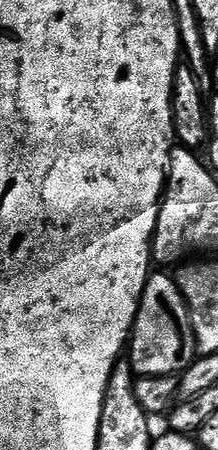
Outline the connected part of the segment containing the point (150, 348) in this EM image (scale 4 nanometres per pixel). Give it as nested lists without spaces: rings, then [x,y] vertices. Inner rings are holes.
[[[157,270],[150,275],[141,295],[141,305],[129,337],[127,359],[138,377],[177,376],[183,373],[198,355],[187,302],[176,279],[165,272],[168,271]]]

